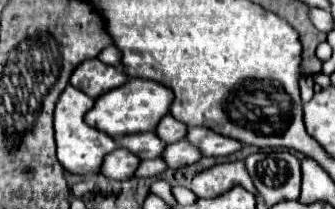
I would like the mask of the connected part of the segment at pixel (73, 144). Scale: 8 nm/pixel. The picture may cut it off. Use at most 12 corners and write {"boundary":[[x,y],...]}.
{"boundary":[[66,86],[54,114],[60,164],[100,172],[116,142],[84,122],[94,98]]}

